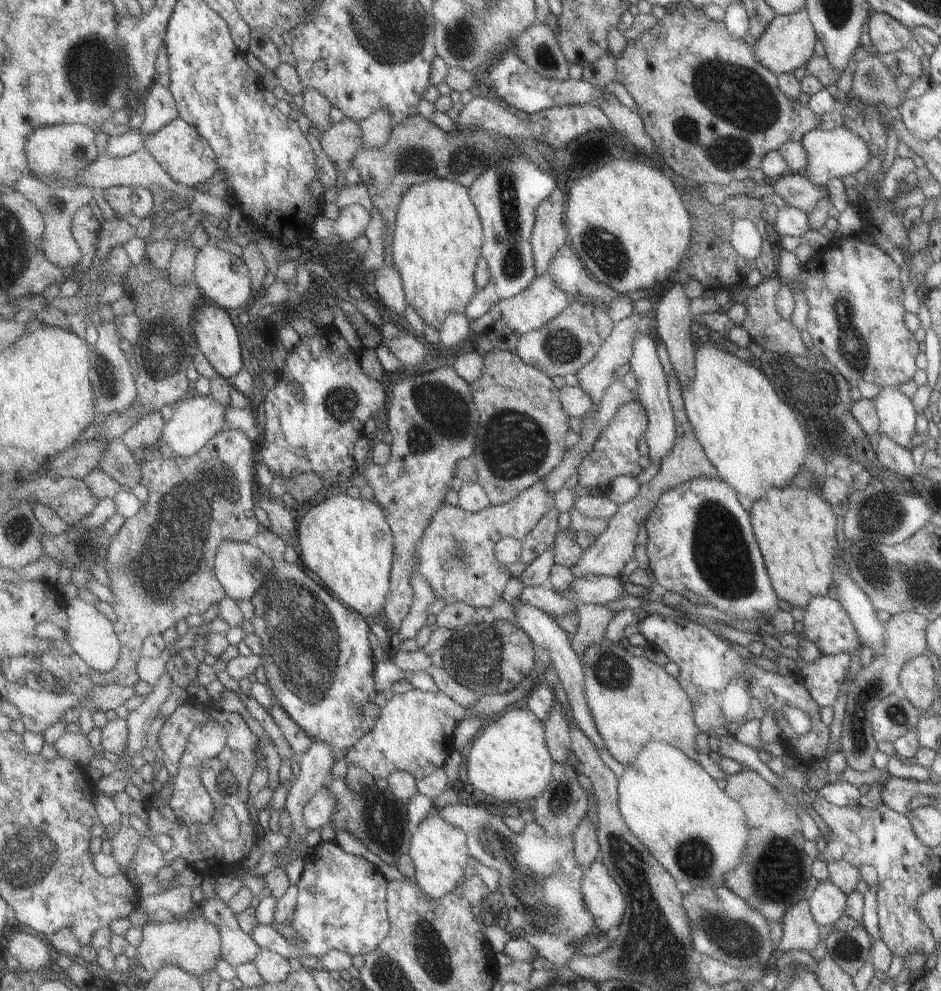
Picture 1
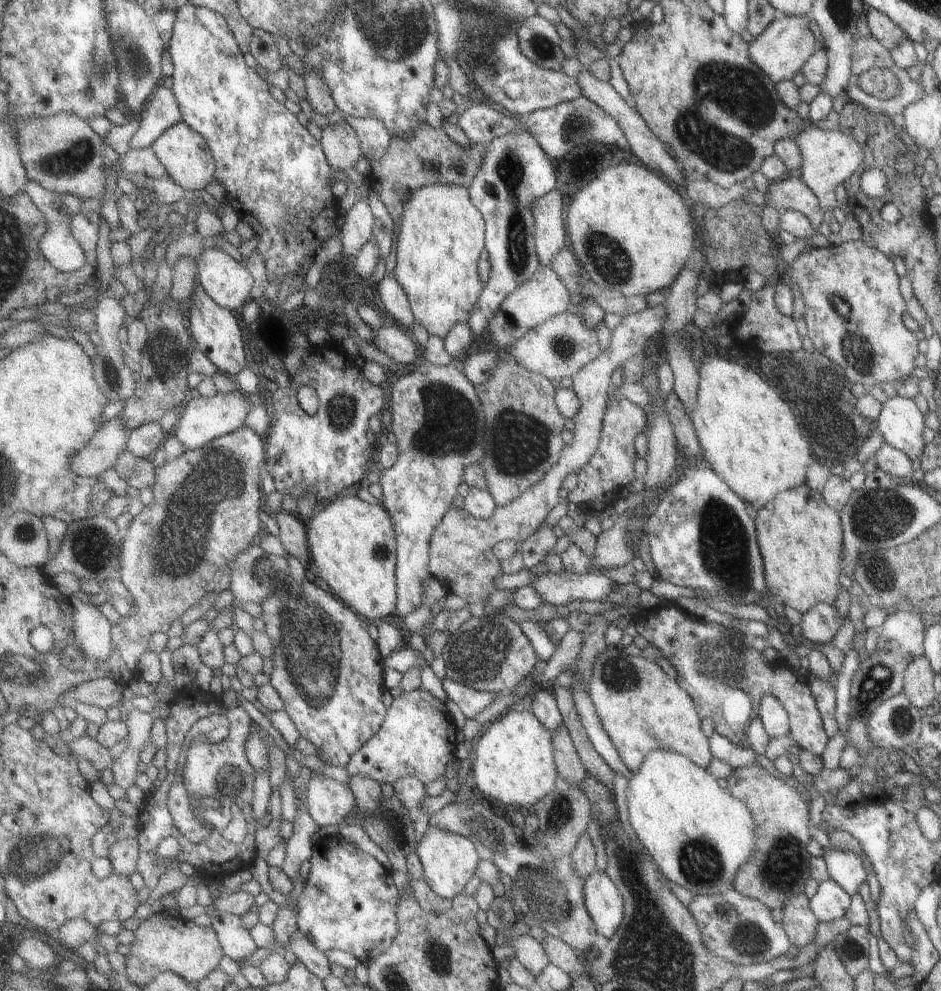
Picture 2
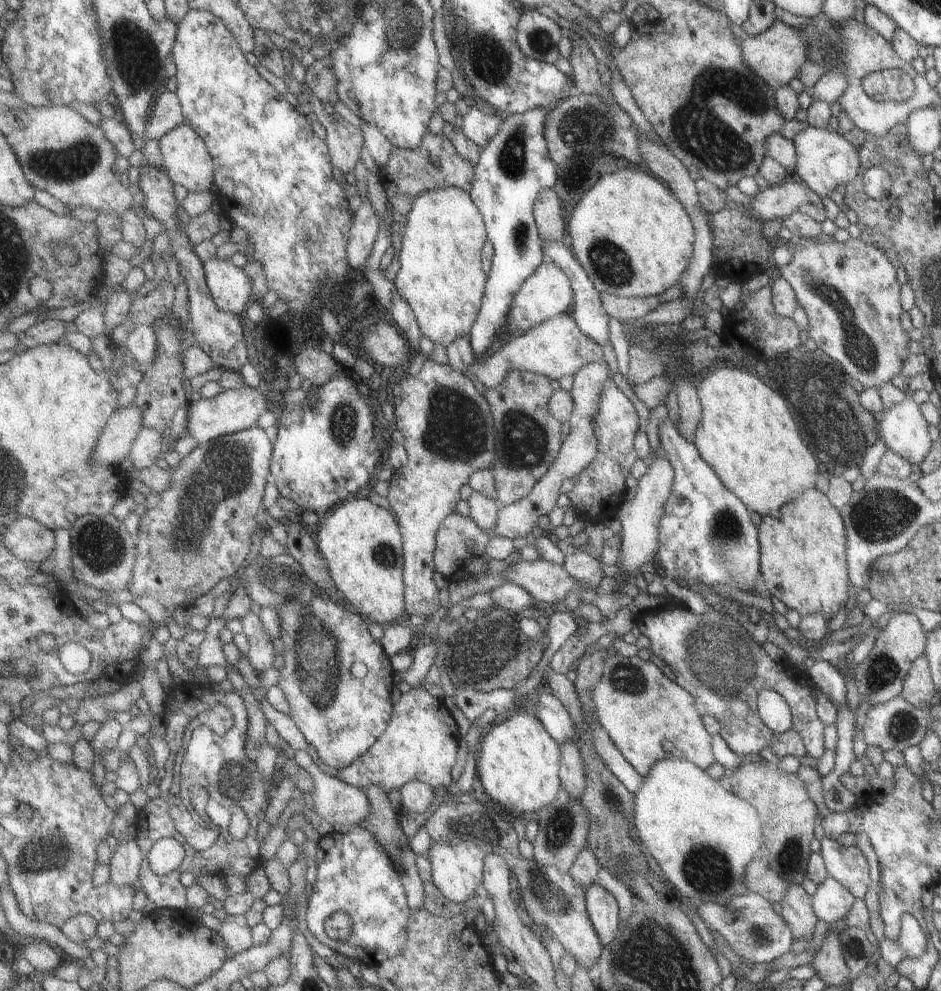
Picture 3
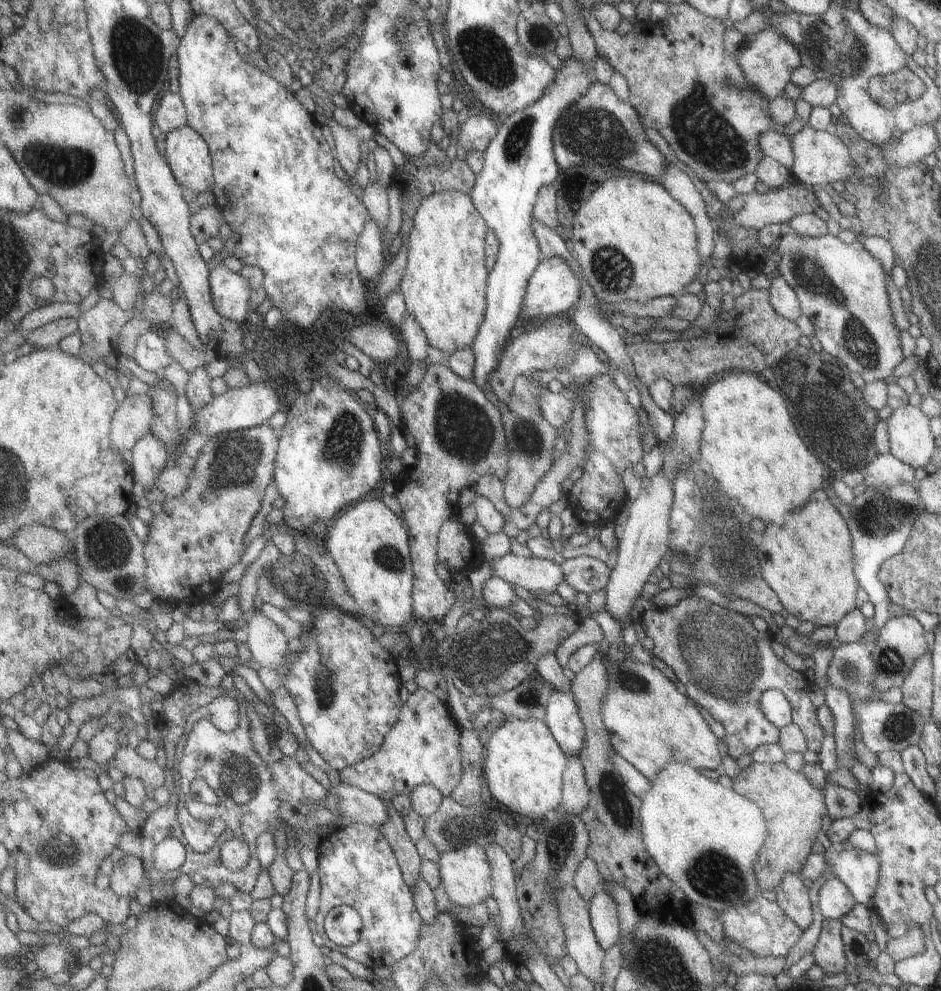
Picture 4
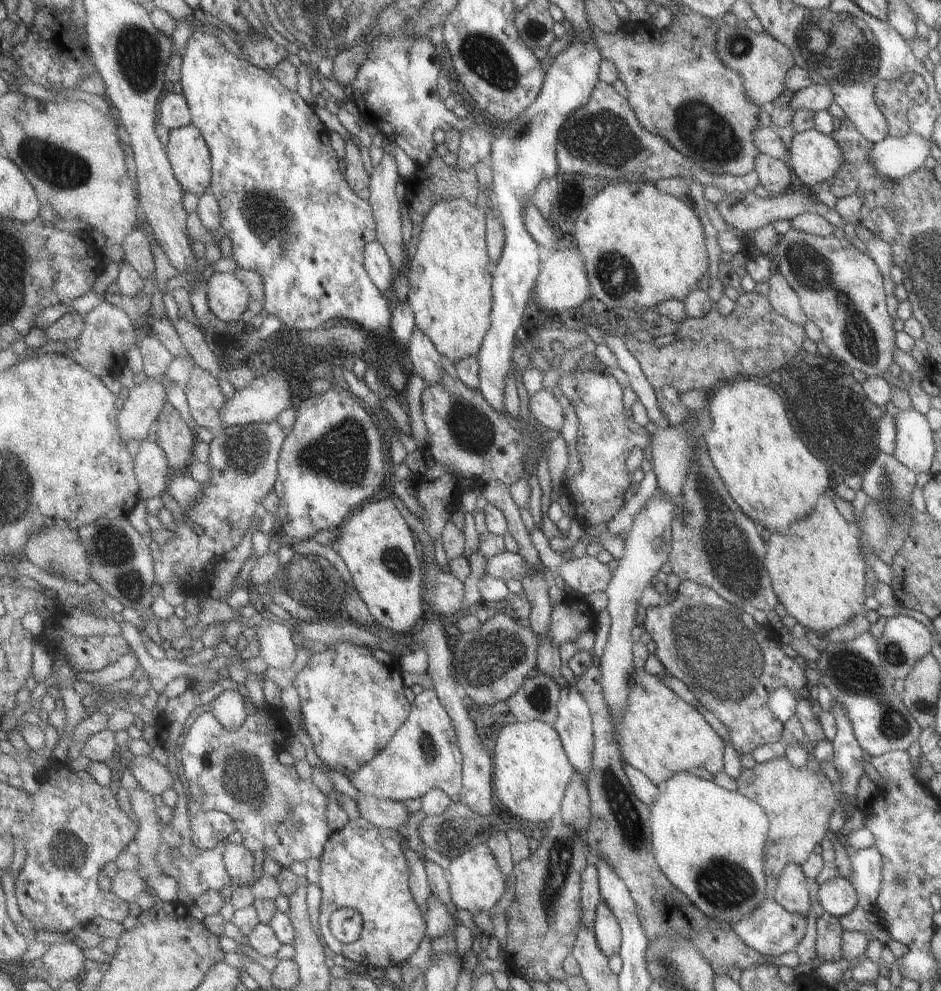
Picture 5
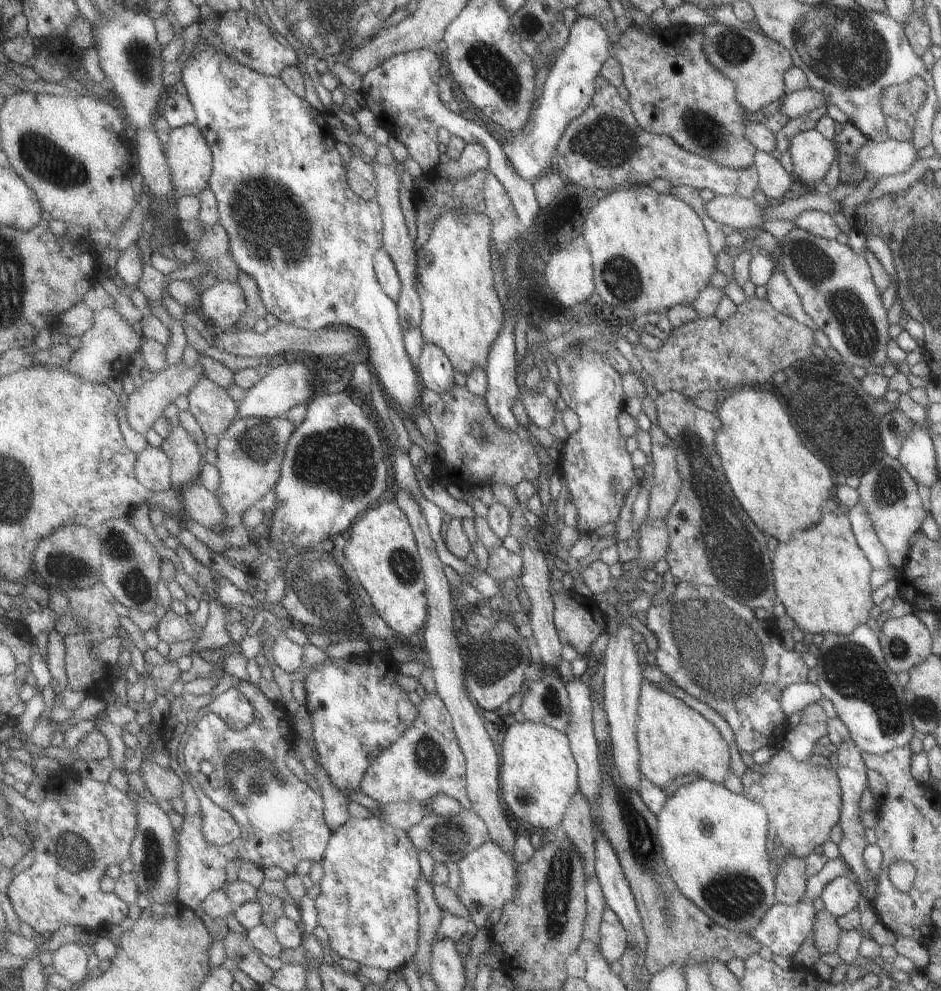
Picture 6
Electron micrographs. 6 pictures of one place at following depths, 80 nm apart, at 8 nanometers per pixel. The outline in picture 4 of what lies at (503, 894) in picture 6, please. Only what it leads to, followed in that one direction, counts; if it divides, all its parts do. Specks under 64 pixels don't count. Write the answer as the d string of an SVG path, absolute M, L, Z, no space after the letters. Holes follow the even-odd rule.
M473 843L441 853L438 865L440 866L442 886L453 904L469 909L469 907L485 902L489 896L492 897L492 865L483 845Z

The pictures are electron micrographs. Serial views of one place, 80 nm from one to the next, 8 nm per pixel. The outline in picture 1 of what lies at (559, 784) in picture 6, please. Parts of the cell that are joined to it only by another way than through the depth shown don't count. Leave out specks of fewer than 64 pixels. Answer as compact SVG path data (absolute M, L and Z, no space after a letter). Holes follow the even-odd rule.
M517 706L498 718L490 720L483 725L480 731L471 740L471 750L463 759L462 766L467 771L467 782L477 791L497 798L500 802L521 802L521 800L537 799L547 790L549 782L553 779L553 766L555 760L549 752L548 742L545 738L545 726L533 712L525 706Z

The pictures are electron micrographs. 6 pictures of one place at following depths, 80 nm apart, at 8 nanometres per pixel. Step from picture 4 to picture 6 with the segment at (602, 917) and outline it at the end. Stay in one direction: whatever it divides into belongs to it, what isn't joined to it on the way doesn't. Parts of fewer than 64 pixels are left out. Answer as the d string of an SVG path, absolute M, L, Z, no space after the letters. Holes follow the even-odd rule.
M607 909L600 926L599 944L603 956L611 963L621 961L627 952L630 934L621 922L620 916Z

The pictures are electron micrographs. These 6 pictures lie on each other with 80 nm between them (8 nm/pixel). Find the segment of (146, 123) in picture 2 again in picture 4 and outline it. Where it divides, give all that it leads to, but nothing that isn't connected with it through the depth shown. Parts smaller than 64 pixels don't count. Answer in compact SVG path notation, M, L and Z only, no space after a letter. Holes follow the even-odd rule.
M166 91L160 98L154 112L155 125L166 133L188 124L185 103L180 93Z

